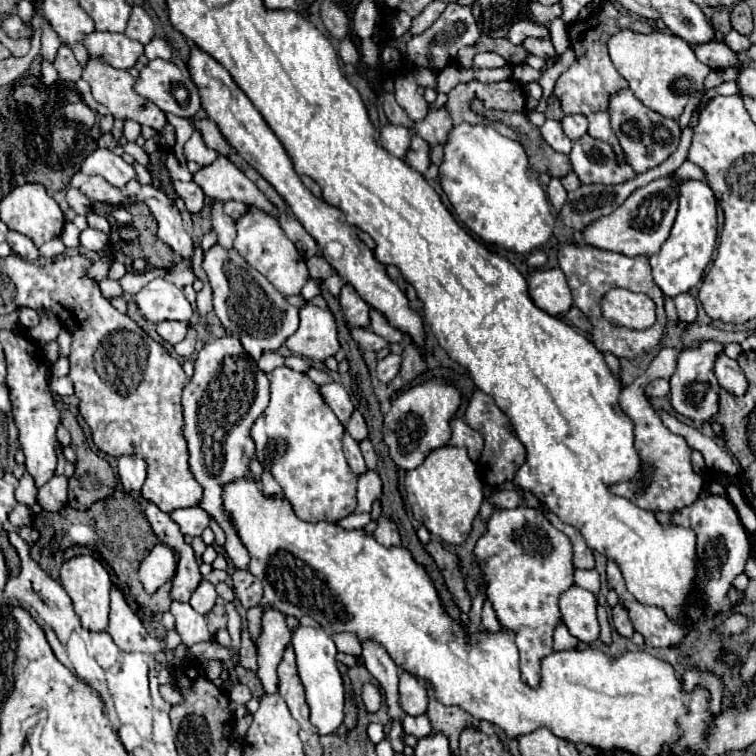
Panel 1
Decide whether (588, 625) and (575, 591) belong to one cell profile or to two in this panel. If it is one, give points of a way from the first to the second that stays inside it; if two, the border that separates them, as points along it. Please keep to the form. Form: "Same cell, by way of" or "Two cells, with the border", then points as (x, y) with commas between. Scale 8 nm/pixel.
Same cell, by way of (588, 608)

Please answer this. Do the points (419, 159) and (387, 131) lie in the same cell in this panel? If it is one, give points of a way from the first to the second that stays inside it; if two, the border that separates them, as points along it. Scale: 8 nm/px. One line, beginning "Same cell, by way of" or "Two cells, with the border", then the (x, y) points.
Two cells, with the border (404, 160), (406, 152), (408, 151), (410, 145), (412, 134)

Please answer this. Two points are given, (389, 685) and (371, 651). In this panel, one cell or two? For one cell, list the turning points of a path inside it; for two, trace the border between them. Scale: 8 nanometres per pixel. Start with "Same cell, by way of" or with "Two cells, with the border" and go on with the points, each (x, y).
Same cell, by way of (378, 670)

